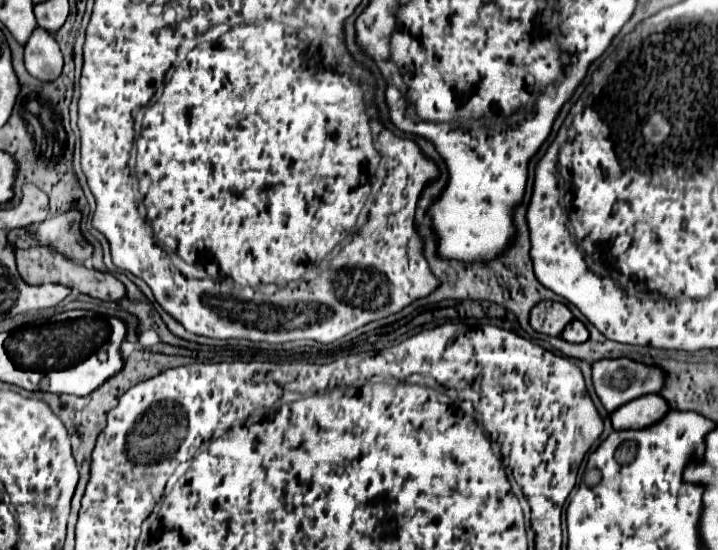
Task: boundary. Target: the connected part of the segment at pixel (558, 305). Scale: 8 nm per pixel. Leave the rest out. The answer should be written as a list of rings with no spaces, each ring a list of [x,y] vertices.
[[[544,300],[536,304],[536,308],[532,308],[530,312],[532,328],[548,336],[560,336],[562,330],[572,322],[572,318],[574,316],[566,304],[552,300]]]

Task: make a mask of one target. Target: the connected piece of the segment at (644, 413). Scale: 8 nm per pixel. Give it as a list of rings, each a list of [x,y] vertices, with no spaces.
[[[642,396],[610,414],[614,430],[640,430],[660,422],[670,412],[668,402],[658,396]]]

